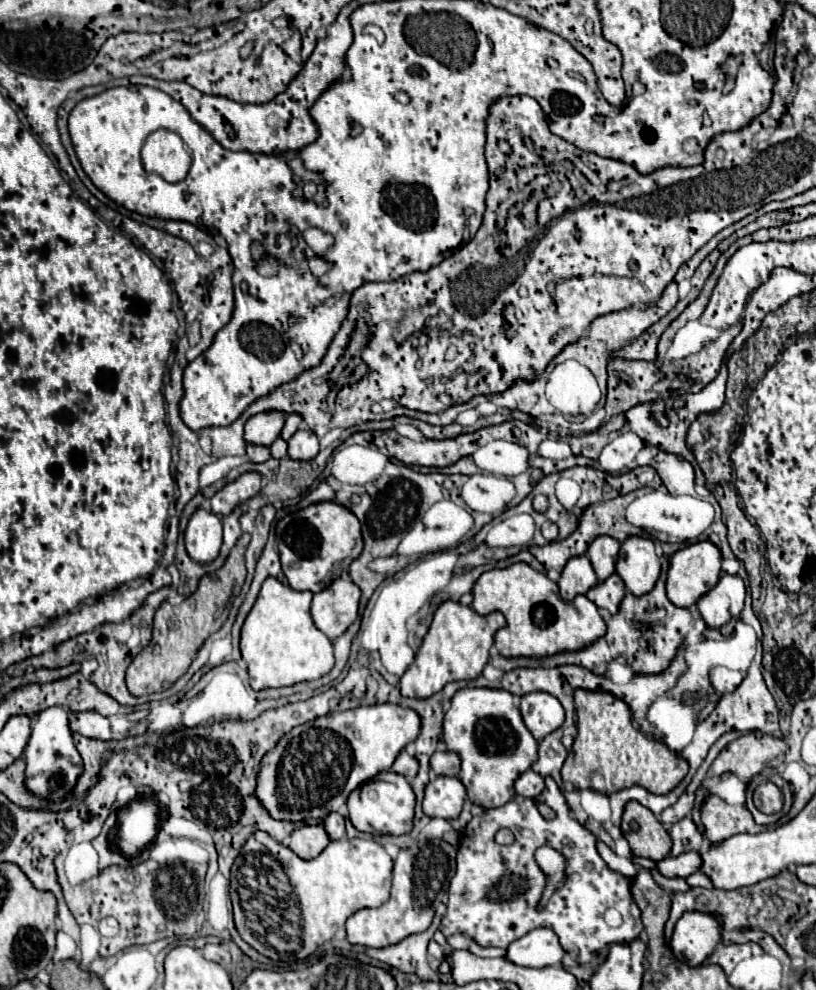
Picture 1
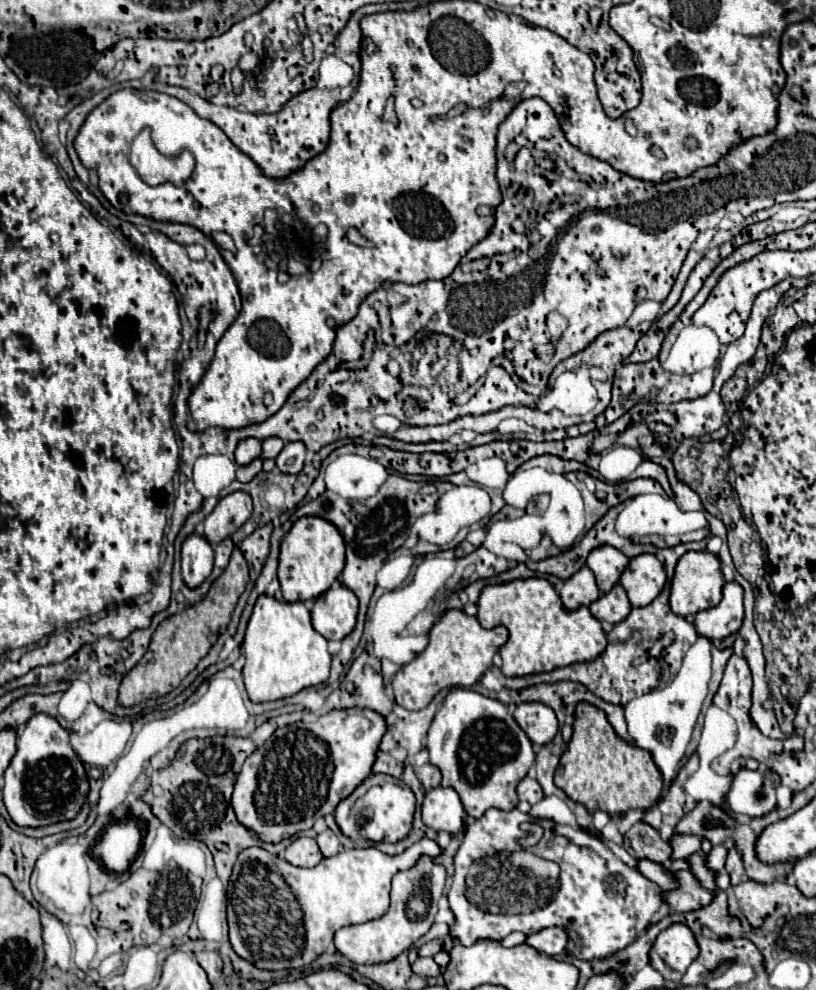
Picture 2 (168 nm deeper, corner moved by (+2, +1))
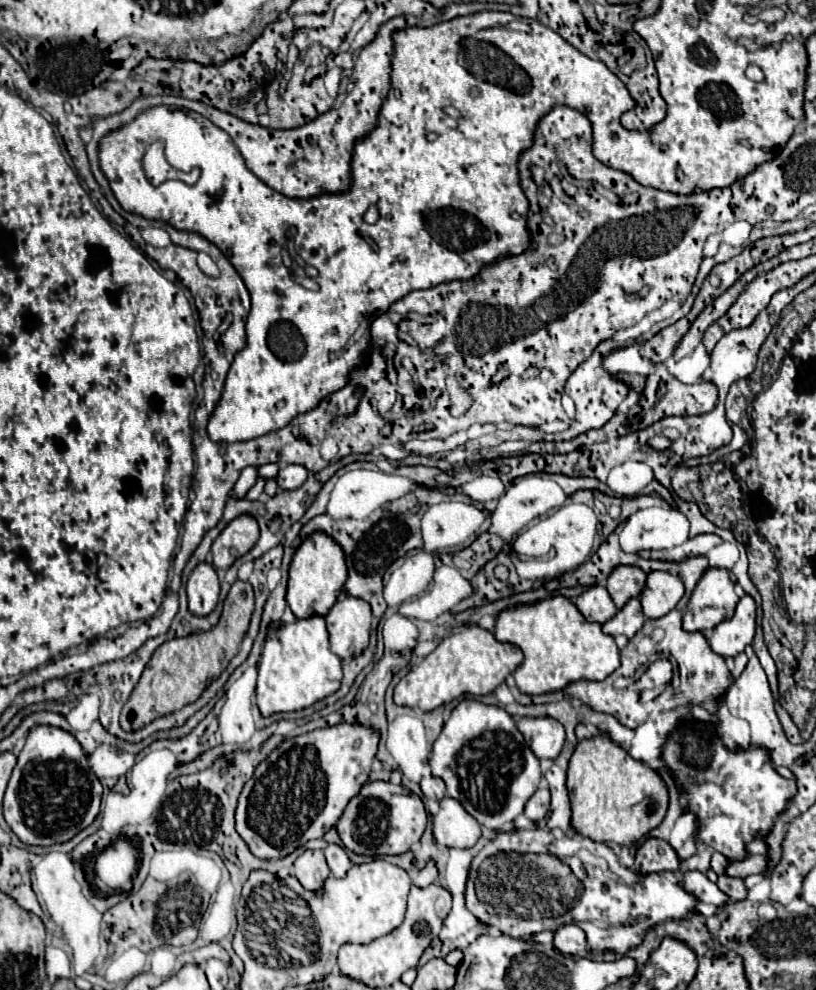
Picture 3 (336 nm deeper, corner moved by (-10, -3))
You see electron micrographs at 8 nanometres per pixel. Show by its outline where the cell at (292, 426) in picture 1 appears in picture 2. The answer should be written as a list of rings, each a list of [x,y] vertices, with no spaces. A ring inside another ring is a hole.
[[[267,437],[265,441],[263,441],[263,455],[261,457],[277,457],[279,453],[281,453],[281,449],[283,449],[283,439],[279,439],[279,437]]]

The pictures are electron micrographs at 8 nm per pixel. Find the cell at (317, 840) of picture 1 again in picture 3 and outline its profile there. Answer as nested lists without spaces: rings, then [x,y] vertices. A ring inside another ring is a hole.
[[[305,851],[295,861],[293,875],[307,891],[319,891],[329,877],[329,867],[323,851]]]

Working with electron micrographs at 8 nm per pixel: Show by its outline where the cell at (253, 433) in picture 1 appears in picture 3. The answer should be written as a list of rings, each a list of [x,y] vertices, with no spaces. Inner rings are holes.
[[[245,467],[245,469],[241,471],[241,475],[239,475],[239,479],[237,479],[231,495],[233,495],[235,499],[243,499],[243,497],[247,495],[247,491],[255,485],[255,481],[257,481],[257,469],[255,469],[255,467]]]

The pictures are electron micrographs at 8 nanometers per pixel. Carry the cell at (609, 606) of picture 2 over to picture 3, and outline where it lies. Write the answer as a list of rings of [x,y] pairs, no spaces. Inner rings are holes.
[[[631,599],[623,609],[617,611],[617,615],[613,619],[609,619],[603,625],[603,633],[611,635],[611,637],[625,635],[627,639],[631,639],[643,627],[643,621],[645,621],[645,617],[643,617],[639,599]]]

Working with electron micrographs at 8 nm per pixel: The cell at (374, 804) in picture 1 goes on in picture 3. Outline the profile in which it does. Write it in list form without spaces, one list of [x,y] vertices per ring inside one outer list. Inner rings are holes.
[[[367,781],[361,791],[349,801],[335,829],[343,841],[343,847],[357,855],[401,855],[417,843],[427,825],[427,811],[421,797],[409,791],[387,789],[385,781]]]

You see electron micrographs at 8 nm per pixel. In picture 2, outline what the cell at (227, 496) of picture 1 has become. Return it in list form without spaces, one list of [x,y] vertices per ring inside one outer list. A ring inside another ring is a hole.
[[[235,491],[219,499],[215,509],[205,519],[205,537],[211,543],[223,541],[233,531],[237,531],[251,515],[253,503],[251,495],[245,491]]]

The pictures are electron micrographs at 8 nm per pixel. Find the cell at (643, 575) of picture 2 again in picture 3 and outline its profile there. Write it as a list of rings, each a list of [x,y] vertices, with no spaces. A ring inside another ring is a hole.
[[[667,571],[649,573],[647,585],[639,597],[645,617],[659,619],[667,615],[679,603],[683,593],[683,581],[677,575],[671,575]]]

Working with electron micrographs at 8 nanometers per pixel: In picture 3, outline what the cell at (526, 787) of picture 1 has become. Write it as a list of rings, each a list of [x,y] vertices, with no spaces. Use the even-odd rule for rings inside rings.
[[[537,789],[535,795],[525,805],[525,817],[531,821],[541,821],[549,811],[549,789]]]

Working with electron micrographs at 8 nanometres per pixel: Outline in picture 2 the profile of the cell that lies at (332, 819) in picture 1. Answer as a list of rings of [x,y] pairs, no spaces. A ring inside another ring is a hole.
[[[325,829],[323,833],[319,833],[319,835],[317,835],[317,843],[319,843],[321,853],[323,853],[325,857],[331,857],[331,855],[335,855],[335,853],[341,849],[341,843],[339,843],[337,835],[335,835],[331,829]]]

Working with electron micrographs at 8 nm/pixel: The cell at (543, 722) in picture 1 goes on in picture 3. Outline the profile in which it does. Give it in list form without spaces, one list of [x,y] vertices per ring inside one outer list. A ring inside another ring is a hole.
[[[523,717],[517,721],[517,729],[523,733],[537,759],[555,759],[561,753],[565,743],[565,729],[559,721],[553,721],[551,717]]]

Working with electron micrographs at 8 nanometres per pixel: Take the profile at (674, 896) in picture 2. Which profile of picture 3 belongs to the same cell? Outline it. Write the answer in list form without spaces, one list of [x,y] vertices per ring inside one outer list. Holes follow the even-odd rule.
[[[721,875],[719,881],[717,881],[719,889],[725,891],[729,895],[729,901],[741,901],[741,899],[747,899],[747,887],[743,883],[741,877],[729,877],[729,875]]]

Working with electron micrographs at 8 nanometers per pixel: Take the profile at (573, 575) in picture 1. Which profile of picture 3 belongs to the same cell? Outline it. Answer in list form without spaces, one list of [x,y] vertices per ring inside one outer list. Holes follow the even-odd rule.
[[[595,585],[595,587],[587,589],[583,595],[579,595],[575,599],[575,605],[587,621],[601,623],[601,625],[605,621],[609,621],[611,617],[615,617],[615,613],[617,613],[617,607],[613,605],[613,599],[609,597],[609,591],[601,585]]]

